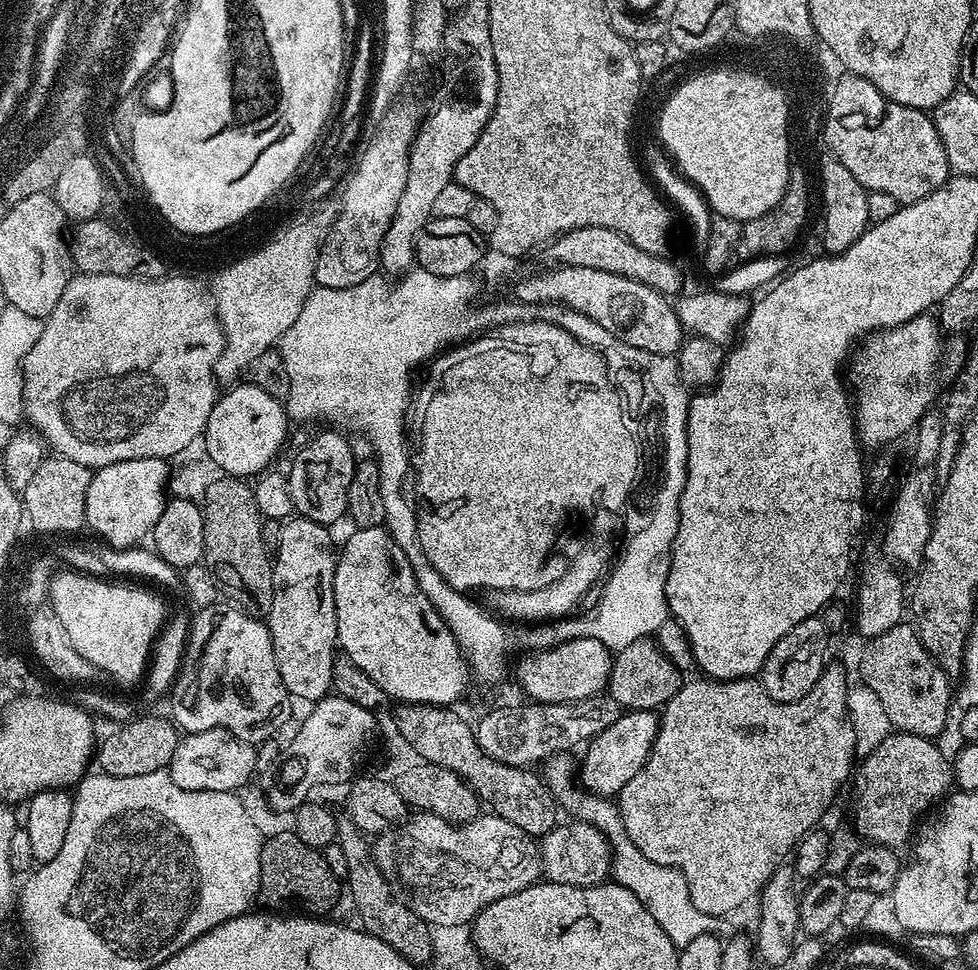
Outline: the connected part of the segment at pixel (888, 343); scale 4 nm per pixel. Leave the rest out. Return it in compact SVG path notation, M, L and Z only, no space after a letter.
M931 315L915 316L910 322L873 332L864 336L856 345L846 364L846 380L854 397L856 413L856 434L865 449L883 449L892 446L899 436L913 431L925 416L929 415L932 403L940 392L940 384L936 375L940 372L940 359L944 356L944 340L942 329Z

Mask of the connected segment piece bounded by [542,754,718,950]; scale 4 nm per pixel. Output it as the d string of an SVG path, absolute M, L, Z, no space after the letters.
M557 754L551 757L550 763L547 765L549 768L542 772L542 779L548 791L563 807L565 804L570 811L576 812L572 813L575 819L580 820L583 824L594 826L608 839L612 846L611 879L615 883L626 886L626 890L630 890L630 894L634 894L634 898L638 898L638 902L642 902L642 906L646 906L646 910L650 910L654 922L658 922L658 926L662 926L666 938L670 938L670 942L674 942L677 950L684 948L686 942L691 942L694 938L701 937L702 934L715 933L717 931L716 924L718 924L717 917L702 914L702 910L698 910L698 906L694 906L694 901L690 899L690 886L686 886L686 878L683 874L672 866L662 866L658 862L650 862L650 858L646 858L646 854L642 854L642 850L638 850L638 846L634 846L634 842L630 842L630 838L622 826L619 807L611 799L597 796L577 787L574 783L574 760L572 764L570 757L571 755L568 754Z

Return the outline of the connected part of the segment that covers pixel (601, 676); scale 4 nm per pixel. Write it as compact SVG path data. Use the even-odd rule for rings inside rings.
M574 638L553 648L533 651L516 668L516 680L527 699L541 704L578 702L582 698L601 695L608 687L613 649L598 638Z

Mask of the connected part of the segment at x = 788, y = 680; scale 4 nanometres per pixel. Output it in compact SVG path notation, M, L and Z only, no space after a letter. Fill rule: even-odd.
M819 615L798 622L798 626L794 626L794 630L782 637L774 646L774 650L770 650L764 667L758 673L758 679L763 684L766 694L770 694L772 700L783 704L805 696L825 670L824 655L828 652L828 641L829 632Z

